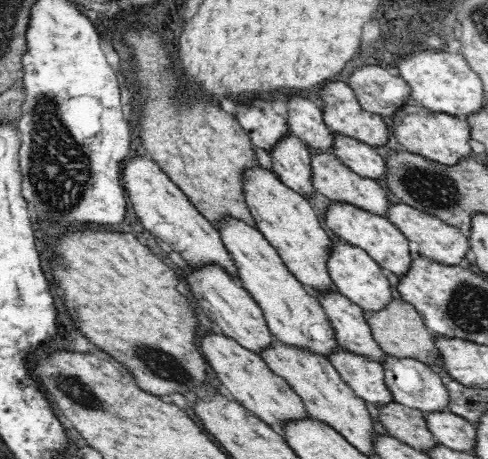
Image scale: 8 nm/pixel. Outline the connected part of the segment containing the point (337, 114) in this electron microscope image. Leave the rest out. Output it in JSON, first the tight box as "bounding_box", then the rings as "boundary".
{"bounding_box":[316,80,389,149],"boundary":[[[331,80],[316,89],[318,90],[318,98],[321,98],[320,101],[323,102],[322,117],[329,130],[332,130],[333,133],[349,136],[374,149],[386,146],[389,138],[389,126],[381,115],[366,111],[359,104],[353,89],[347,83]]]}

